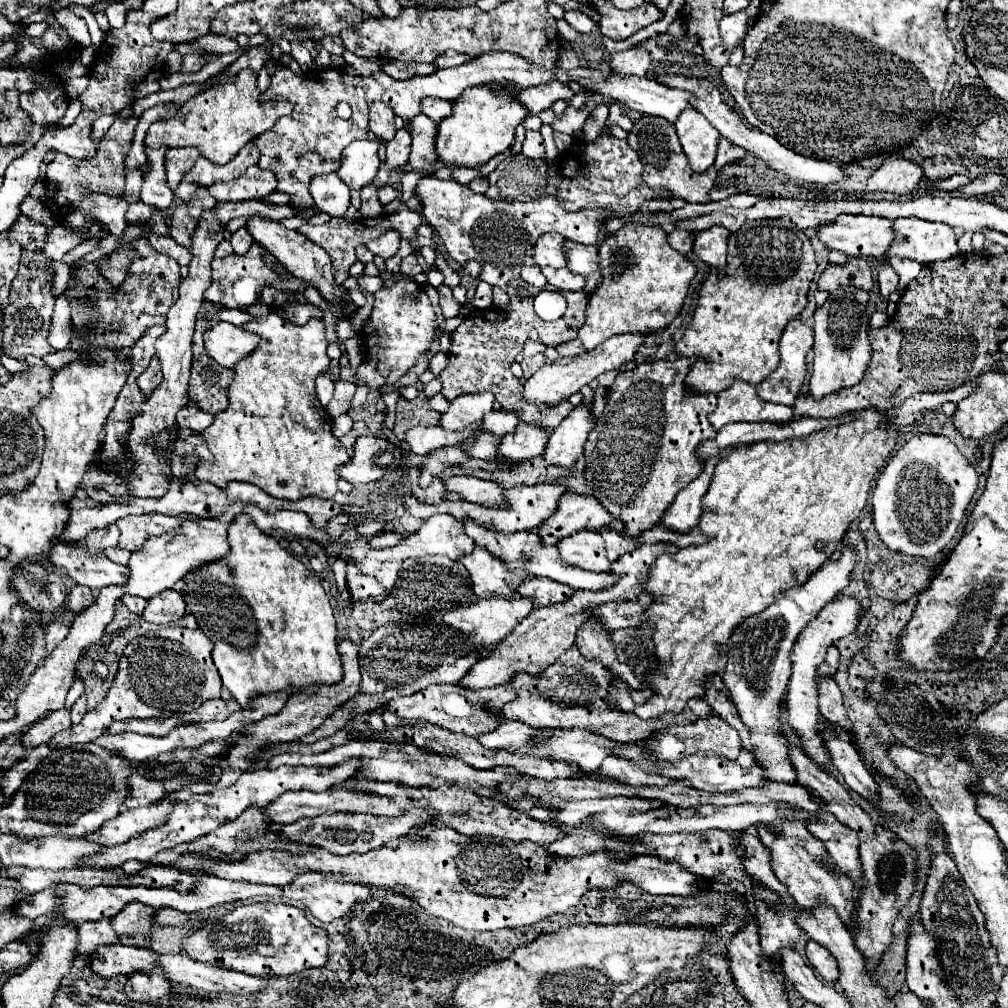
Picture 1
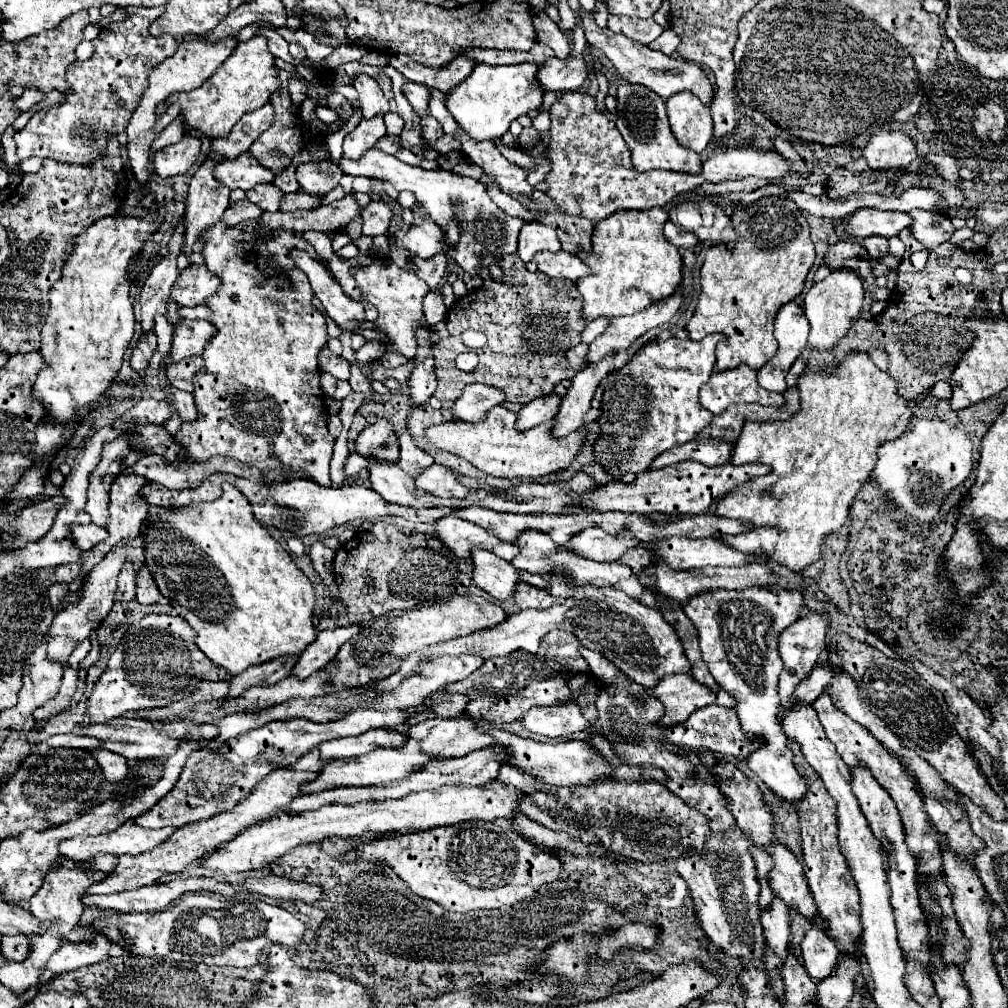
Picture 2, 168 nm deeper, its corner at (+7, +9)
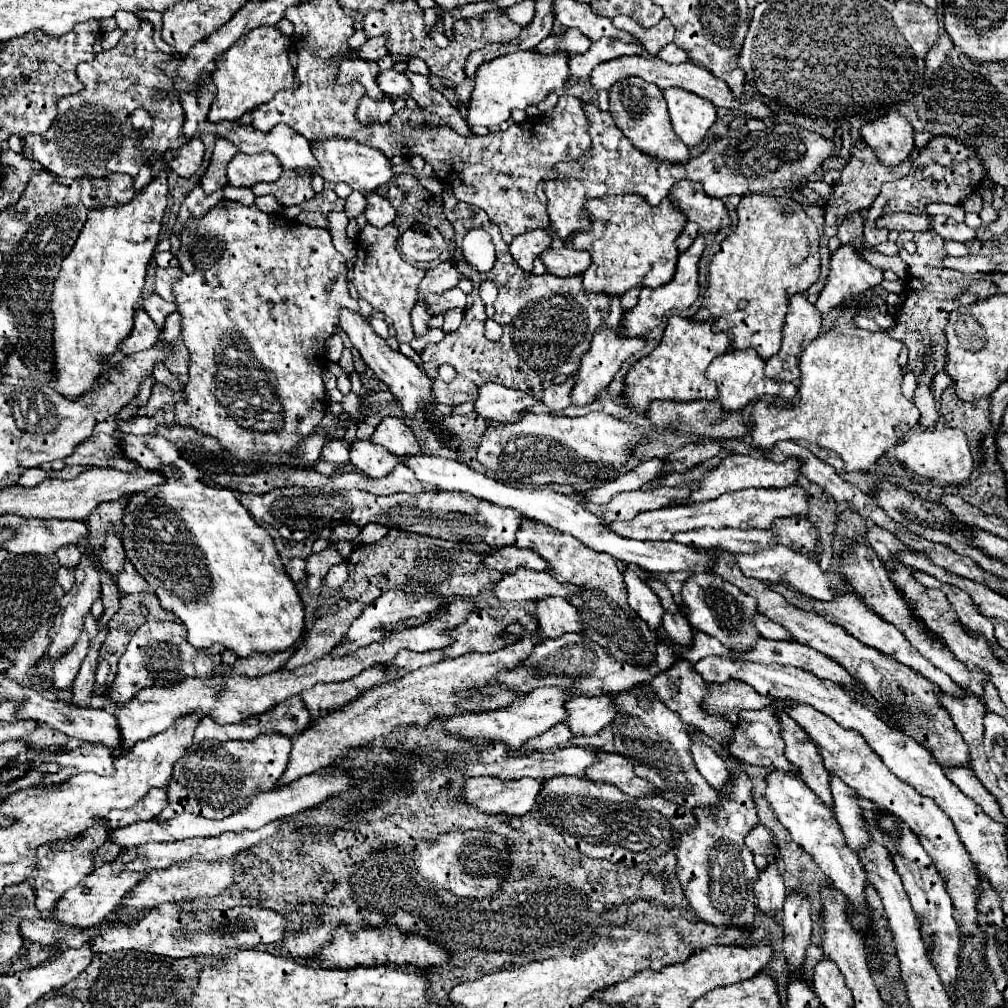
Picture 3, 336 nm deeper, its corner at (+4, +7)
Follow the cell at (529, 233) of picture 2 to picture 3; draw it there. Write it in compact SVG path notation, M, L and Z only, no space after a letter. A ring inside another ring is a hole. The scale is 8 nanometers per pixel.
M536 229L530 233L522 233L518 237L514 237L514 241L510 243L510 253L514 257L514 261L526 271L532 271L532 263L534 259L552 245L554 237L548 233L548 229Z

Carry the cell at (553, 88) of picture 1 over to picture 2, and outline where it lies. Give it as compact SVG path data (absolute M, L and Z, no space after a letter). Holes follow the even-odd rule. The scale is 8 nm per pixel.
M551 57L549 61L545 61L541 65L539 71L539 85L545 91L575 91L583 85L583 81L587 79L587 71L589 65L585 61L585 57Z

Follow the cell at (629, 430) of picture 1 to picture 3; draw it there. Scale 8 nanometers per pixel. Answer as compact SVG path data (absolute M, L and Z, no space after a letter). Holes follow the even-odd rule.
M670 317L658 347L650 355L638 359L628 369L626 379L624 379L626 389L622 393L624 407L630 409L630 413L634 413L634 415L646 417L646 409L656 399L680 401L680 403L716 399L718 397L716 385L704 377L704 371L718 355L728 351L730 343L732 343L732 335L730 333L712 333L710 321L696 323L696 321L682 319L682 317Z

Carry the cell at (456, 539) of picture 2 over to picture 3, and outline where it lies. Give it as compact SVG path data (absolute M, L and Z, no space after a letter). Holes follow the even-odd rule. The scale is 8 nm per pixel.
M520 547L490 549L482 563L486 563L490 569L496 569L500 573L514 573L518 567L526 567L532 571L548 571L550 569L538 553L534 553L532 549L520 549Z

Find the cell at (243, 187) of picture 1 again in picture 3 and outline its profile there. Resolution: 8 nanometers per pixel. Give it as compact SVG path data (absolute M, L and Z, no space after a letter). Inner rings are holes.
M238 153L228 165L228 183L232 187L252 187L260 181L276 181L282 175L282 167L272 153L244 155Z

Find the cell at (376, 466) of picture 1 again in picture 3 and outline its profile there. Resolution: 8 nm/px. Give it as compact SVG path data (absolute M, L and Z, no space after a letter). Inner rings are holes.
M398 417L382 419L382 423L376 427L370 441L386 447L390 453L394 453L398 457L402 457L404 453L418 453L420 451L410 427L406 425L406 421L402 421Z

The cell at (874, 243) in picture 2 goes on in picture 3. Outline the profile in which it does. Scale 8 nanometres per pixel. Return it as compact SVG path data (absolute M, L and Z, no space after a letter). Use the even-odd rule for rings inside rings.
M934 137L922 153L916 155L912 161L912 169L908 177L902 177L900 181L892 181L882 185L882 193L876 197L874 205L868 211L868 221L864 223L864 239L868 246L875 247L888 240L889 231L875 227L875 221L884 213L894 211L906 211L920 215L924 213L924 207L930 203L950 203L960 205L966 201L966 197L976 191L984 177L984 165L976 157L976 151L966 147L964 143L952 139L952 137Z

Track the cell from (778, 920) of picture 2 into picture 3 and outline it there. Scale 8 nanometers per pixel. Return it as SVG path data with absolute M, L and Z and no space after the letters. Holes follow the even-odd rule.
M770 863L768 869L760 873L760 877L754 883L754 895L756 907L768 915L776 917L784 909L786 889L776 863Z

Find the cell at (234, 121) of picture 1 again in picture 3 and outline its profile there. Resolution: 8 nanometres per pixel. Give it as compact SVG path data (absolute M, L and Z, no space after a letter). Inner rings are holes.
M256 27L240 43L230 47L214 63L214 71L210 73L210 81L216 85L216 99L210 105L208 119L214 123L238 121L250 109L272 101L276 93L290 89L294 85L294 71L288 61L290 45L292 41L276 27Z

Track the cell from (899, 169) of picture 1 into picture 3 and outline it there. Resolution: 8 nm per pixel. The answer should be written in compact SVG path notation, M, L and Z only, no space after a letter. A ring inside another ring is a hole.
M896 111L882 115L876 121L862 125L862 139L874 149L882 165L898 165L910 157L914 149L914 129Z

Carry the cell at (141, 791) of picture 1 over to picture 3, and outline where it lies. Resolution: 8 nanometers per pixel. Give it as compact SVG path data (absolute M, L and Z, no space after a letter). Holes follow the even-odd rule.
M82 743L74 747L68 753L62 753L56 757L56 763L60 767L74 767L76 771L90 771L96 775L110 775L114 773L114 755L108 747L104 745L94 745L94 743Z

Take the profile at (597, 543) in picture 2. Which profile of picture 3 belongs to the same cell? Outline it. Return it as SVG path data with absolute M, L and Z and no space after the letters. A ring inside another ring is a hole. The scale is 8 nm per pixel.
M790 485L790 487L782 487L782 489L742 489L738 493L724 493L722 497L718 497L714 501L644 511L644 513L638 513L630 521L612 523L610 529L614 529L614 533L618 533L620 537L630 537L630 539L638 539L638 541L654 541L654 539L668 541L678 531L692 531L692 529L700 529L700 527L770 529L772 521L776 517L792 517L792 515L800 515L800 513L804 513L804 515L808 513L806 491L800 485Z

